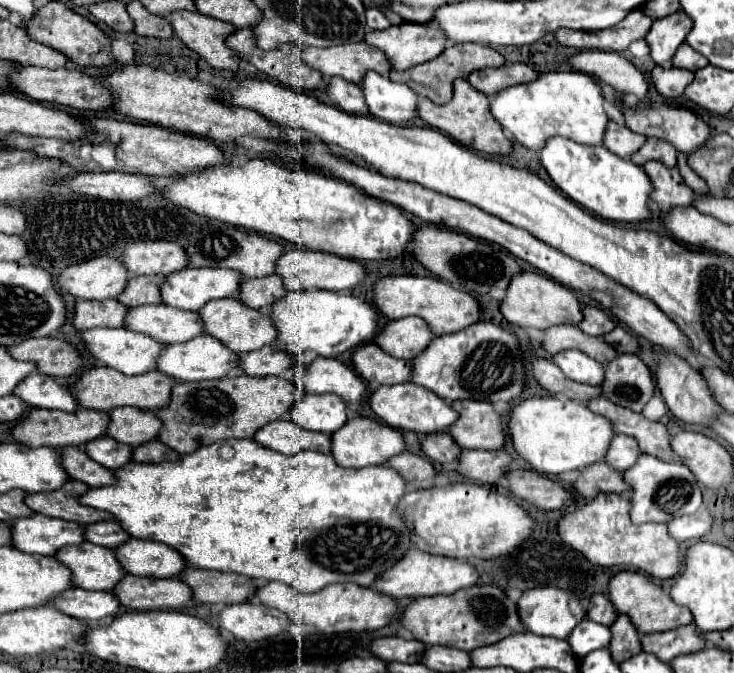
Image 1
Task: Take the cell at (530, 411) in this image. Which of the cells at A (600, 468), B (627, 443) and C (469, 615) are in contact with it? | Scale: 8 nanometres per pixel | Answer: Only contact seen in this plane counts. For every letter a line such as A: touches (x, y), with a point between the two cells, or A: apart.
A: touches (592, 464)
B: touches (609, 446)
C: apart

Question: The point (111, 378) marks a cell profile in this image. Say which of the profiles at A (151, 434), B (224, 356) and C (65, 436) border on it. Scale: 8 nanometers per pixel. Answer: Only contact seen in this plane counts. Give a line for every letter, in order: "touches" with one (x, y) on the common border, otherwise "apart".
A: touches (133, 406)
B: touches (167, 374)
C: touches (93, 409)

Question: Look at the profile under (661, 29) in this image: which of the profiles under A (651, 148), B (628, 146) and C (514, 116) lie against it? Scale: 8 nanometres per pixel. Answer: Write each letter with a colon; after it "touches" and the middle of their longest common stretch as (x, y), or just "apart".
A: apart
B: apart
C: apart

